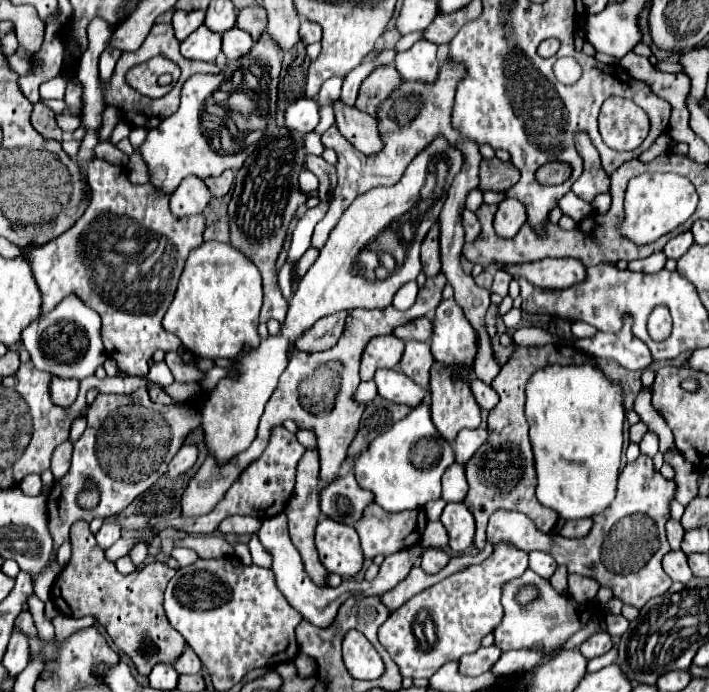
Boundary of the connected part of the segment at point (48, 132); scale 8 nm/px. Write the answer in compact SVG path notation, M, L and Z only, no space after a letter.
M43 103L35 105L33 115L31 115L31 123L45 139L55 139L55 141L63 139L63 131L55 123L55 113L49 107L45 107Z

